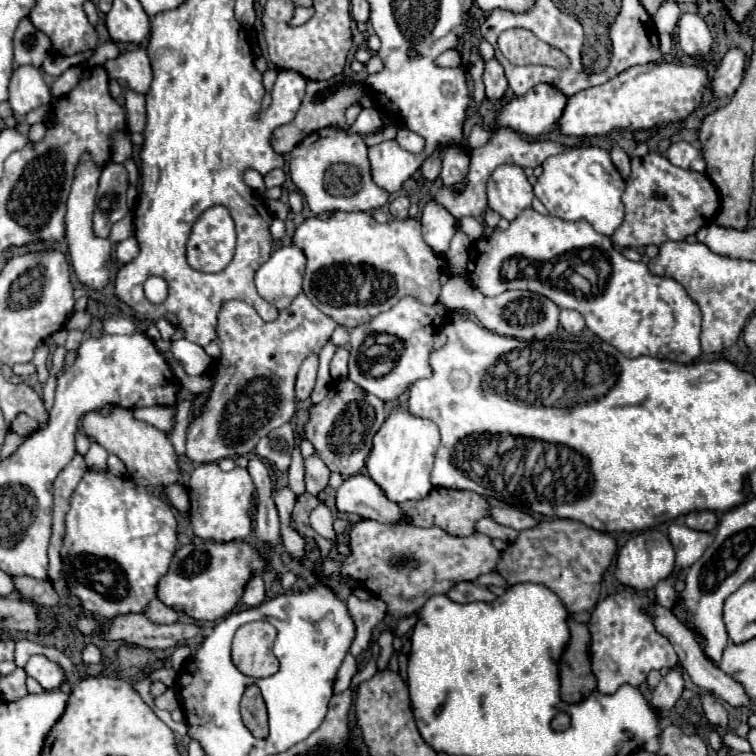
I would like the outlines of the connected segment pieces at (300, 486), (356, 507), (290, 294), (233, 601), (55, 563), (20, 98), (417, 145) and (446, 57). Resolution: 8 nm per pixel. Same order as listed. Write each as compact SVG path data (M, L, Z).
M298 446L292 454L292 464L288 468L288 486L296 496L302 496L306 492L306 488L304 488L304 458L300 456Z
M356 474L342 482L336 490L336 508L342 514L378 520L384 524L408 524L410 516L394 502L384 498L382 490L370 476Z
M298 246L278 248L256 272L258 294L278 310L286 310L292 298L302 292L304 266L306 256Z
M198 542L182 546L174 554L168 574L160 580L158 598L194 620L218 620L234 610L246 584L266 566L268 560L248 542Z
M80 454L74 456L74 460L58 474L54 482L54 522L52 522L52 538L50 538L50 568L48 568L48 578L52 582L58 582L62 578L62 560L60 560L60 546L64 540L64 530L66 530L66 512L70 508L70 496L74 494L78 482L86 474L86 464Z
M16 66L10 78L10 98L14 116L18 118L16 130L28 134L28 126L20 120L26 112L38 108L40 104L50 104L50 90L42 80L42 72L36 66Z
M400 128L398 130L398 138L396 138L400 144L402 144L402 148L404 150L408 150L408 152L420 152L422 148L424 148L424 138L420 138L418 134L414 134L412 130L408 130L408 128Z
M446 50L444 54L440 54L440 58L436 60L438 66L460 66L462 64L462 58L460 58L460 52L458 50Z

